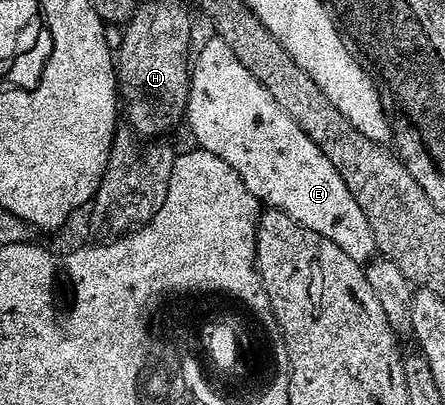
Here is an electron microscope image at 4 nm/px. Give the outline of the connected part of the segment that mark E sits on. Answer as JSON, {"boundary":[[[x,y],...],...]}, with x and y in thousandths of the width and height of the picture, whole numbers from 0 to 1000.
{"boundary":[[[472,86],[456,106],[454,123],[447,131],[443,123],[434,143],[427,242],[413,299],[420,311],[427,306],[427,328],[445,346],[438,348],[443,365],[465,368],[476,383],[503,393],[503,402],[512,402],[512,412],[539,432],[548,462],[557,462],[557,472],[566,472],[582,499],[609,516],[638,521],[661,546],[710,570],[728,590],[746,590],[746,600],[755,600],[755,610],[771,615],[796,644],[822,649],[843,632],[836,560],[827,560],[827,541],[809,501],[800,501],[755,412],[746,412],[715,356],[634,272],[611,235],[602,235],[598,217],[569,190],[557,165],[533,151],[519,116],[488,86]]]}

